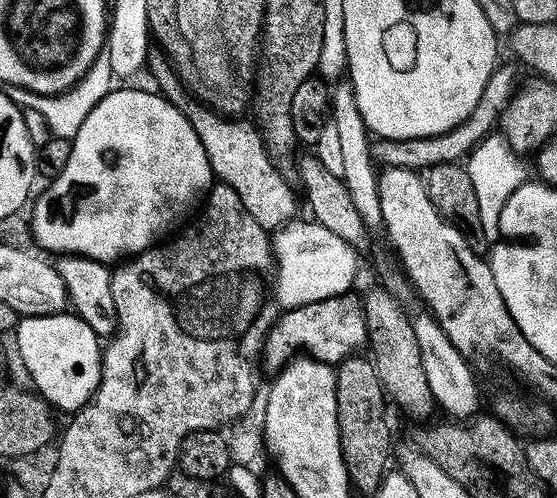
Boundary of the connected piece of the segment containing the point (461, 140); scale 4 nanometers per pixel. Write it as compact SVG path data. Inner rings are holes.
M497 66L486 83L480 101L474 111L463 123L452 130L436 136L424 136L406 140L390 140L377 138L369 144L369 152L375 164L384 167L410 168L415 171L425 171L436 164L454 163L463 160L471 154L473 148L490 135L499 124L506 100L515 92L518 86L516 71L512 67Z

